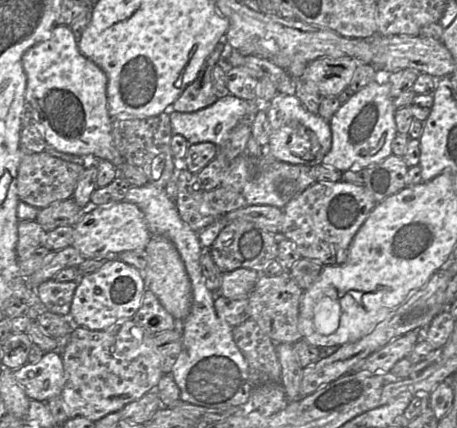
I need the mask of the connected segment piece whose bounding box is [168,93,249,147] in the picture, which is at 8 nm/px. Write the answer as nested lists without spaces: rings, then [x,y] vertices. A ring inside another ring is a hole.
[[[228,93],[204,109],[190,113],[169,110],[168,115],[172,133],[184,137],[189,145],[210,142],[219,147],[248,107],[246,100]]]

